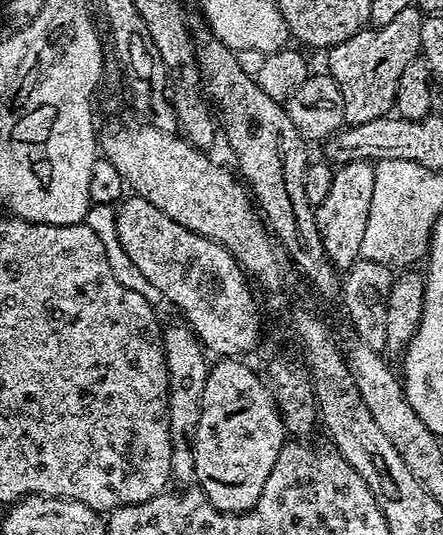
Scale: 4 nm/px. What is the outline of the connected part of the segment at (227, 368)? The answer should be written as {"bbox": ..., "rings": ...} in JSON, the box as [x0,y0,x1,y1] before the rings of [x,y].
{"bbox":[192,359,286,513],"rings":[[[220,359],[208,370],[202,415],[192,440],[195,480],[221,513],[246,513],[258,503],[270,471],[286,444],[276,394],[244,359]]]}

